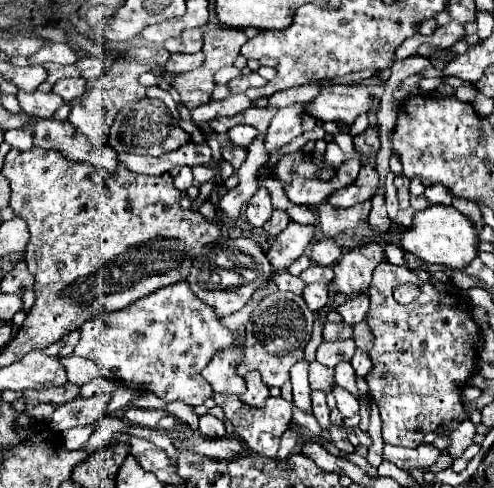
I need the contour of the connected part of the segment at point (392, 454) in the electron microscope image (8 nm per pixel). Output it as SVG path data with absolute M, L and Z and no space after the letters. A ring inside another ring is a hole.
M422 444L418 448L398 448L398 446L386 446L384 448L384 460L396 464L402 470L412 468L424 468L428 470L440 456L440 450L436 450L430 444Z

